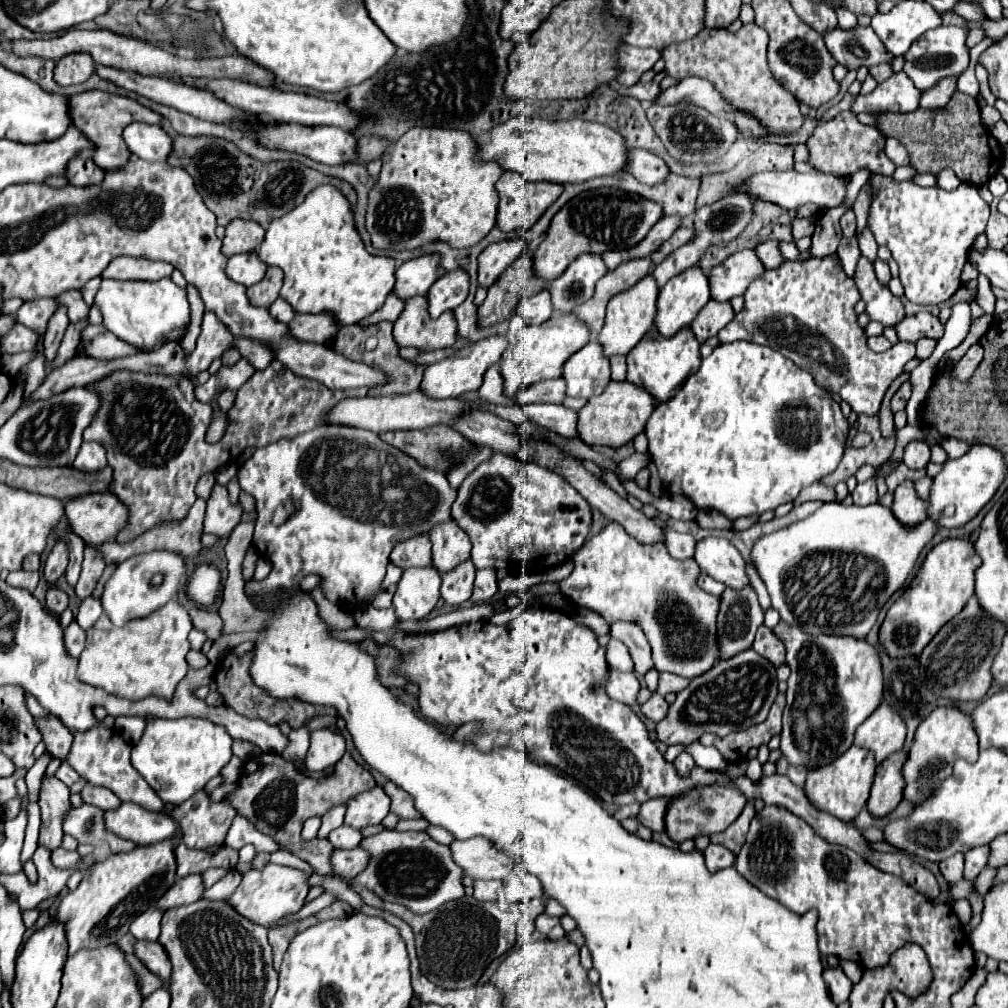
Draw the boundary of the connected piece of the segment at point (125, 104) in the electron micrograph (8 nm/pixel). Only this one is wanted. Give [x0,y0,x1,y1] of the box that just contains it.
[68,90,166,170]

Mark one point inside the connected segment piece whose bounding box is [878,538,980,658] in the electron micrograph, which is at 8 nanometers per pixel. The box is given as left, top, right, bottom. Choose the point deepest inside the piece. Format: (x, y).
(945, 581)

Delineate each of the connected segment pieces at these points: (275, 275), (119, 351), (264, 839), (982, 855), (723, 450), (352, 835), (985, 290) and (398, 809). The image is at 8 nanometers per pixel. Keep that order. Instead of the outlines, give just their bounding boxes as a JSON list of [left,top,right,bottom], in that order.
[[246,266,282,308],[84,332,142,360],[226,814,280,852],[964,846,990,880],[644,340,850,520],[328,826,362,848],[974,275,996,316],[382,780,422,818]]

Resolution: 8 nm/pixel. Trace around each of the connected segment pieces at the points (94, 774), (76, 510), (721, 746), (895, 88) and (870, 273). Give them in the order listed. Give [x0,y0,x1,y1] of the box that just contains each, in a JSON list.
[[66,726,164,812],[66,494,126,546],[700,694,786,762],[852,72,922,114],[854,258,906,326]]

